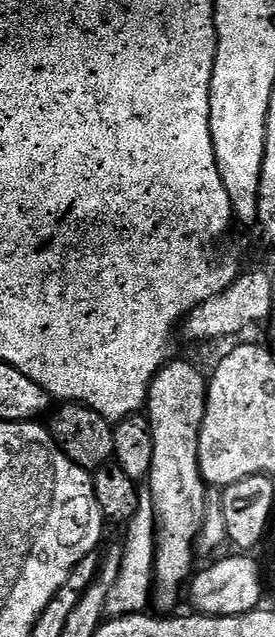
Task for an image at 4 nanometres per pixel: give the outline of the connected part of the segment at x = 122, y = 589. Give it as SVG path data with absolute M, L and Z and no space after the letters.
M150 489L139 491L137 512L133 512L130 522L126 523L127 535L123 538L121 549L123 559L117 572L117 580L113 580L113 588L109 588L109 596L105 596L105 615L108 619L128 618L131 614L141 614L153 602L155 589L155 497Z

